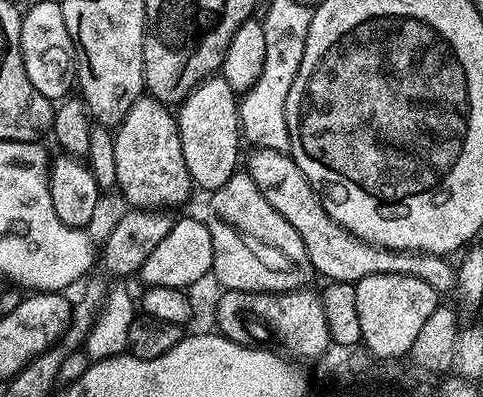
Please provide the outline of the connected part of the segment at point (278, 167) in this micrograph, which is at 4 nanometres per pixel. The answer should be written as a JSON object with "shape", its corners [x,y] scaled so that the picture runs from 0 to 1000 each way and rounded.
{"shape":[[[530,375],[520,385],[524,390],[513,401],[509,438],[526,456],[526,466],[534,466],[542,496],[551,496],[551,506],[559,506],[559,516],[567,516],[567,526],[576,526],[576,537],[584,537],[600,567],[609,567],[625,597],[625,617],[634,617],[634,637],[656,695],[673,693],[673,705],[692,713],[737,715],[749,698],[824,688],[865,698],[907,738],[938,730],[944,685],[921,645],[880,642],[876,632],[797,632],[729,599],[712,574],[696,564],[683,537],[675,537],[646,458],[629,443],[625,426],[617,426],[602,388],[567,375]]]}

